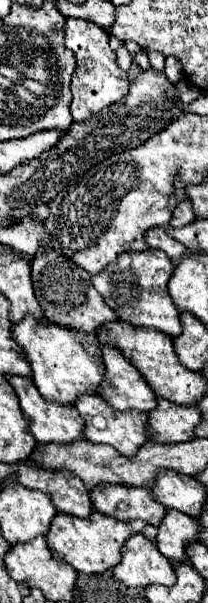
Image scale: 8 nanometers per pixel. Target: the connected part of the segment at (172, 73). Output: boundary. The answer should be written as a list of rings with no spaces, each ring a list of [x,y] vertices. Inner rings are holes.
[[[173,55],[171,57],[167,57],[167,61],[165,61],[165,75],[167,75],[167,79],[171,79],[171,83],[177,83],[177,81],[181,81],[183,79],[183,73],[181,73],[181,63],[179,63],[179,59],[175,59]]]

